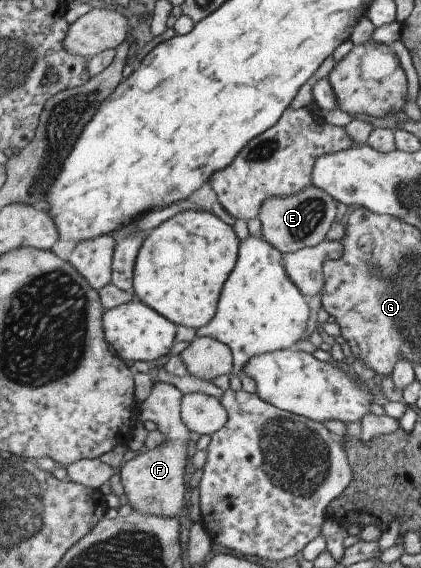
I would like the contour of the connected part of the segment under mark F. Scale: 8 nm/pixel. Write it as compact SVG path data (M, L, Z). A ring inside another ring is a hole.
M156 382L148 398L138 405L138 418L141 421L150 420L156 430L164 436L164 442L154 450L143 449L138 454L122 463L118 471L123 494L133 513L149 514L150 516L164 516L175 518L187 506L184 500L187 486L183 476L185 464L188 460L186 450L190 430L184 426L179 414L179 404L182 393L168 383Z

